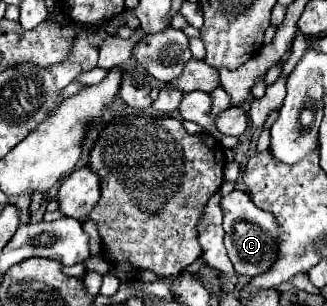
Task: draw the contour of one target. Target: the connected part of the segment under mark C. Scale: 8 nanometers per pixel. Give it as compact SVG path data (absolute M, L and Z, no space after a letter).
M233 189L229 195L221 199L221 209L223 209L225 247L235 271L251 279L271 269L279 255L279 227L275 223L275 217L269 211L259 209L253 203L251 195L239 189Z

